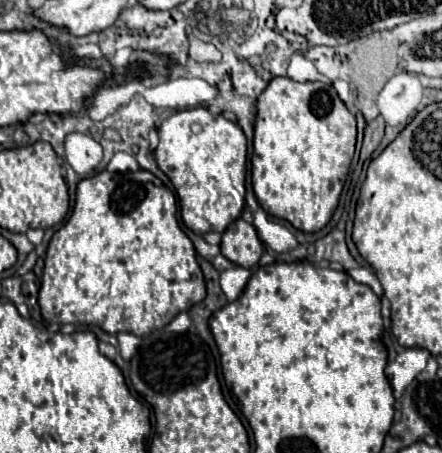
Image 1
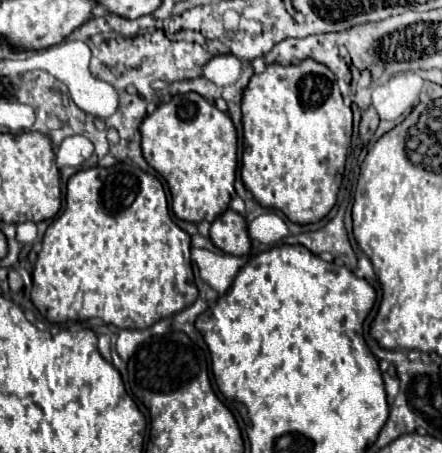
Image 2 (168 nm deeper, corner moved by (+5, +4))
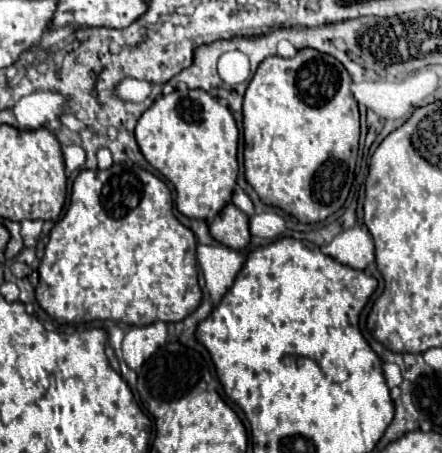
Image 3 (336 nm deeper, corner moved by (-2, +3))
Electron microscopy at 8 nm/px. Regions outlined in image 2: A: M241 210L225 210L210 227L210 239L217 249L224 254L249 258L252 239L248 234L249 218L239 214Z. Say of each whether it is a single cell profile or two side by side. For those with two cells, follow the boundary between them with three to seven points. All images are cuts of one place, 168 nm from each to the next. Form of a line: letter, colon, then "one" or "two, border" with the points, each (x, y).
A: one

